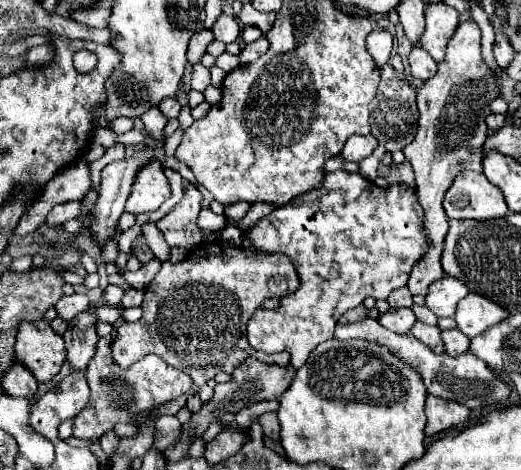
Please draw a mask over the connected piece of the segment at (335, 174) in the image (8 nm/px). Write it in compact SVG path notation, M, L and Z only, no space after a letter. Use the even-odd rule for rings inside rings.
M340 155L330 157L326 161L326 179L320 191L306 193L284 207L276 207L270 217L258 221L258 225L250 231L256 251L284 253L292 259L300 277L300 287L296 293L282 297L278 309L258 309L250 317L248 343L264 353L288 351L292 367L300 369L318 343L334 337L334 327L346 311L358 307L366 297L386 299L394 289L408 283L412 267L420 261L428 247L422 219L424 209L416 201L412 187L392 185L388 189L380 189L360 173L348 173Z

